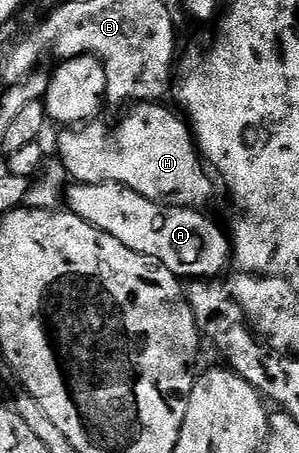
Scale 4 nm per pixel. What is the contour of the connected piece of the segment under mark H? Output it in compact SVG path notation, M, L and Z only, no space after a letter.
M159 101L132 106L116 131L110 131L100 121L92 121L78 129L60 130L57 158L76 183L120 183L154 203L206 208L215 191L216 180L203 172L205 163L188 120L178 114L175 116L163 106L167 105Z

